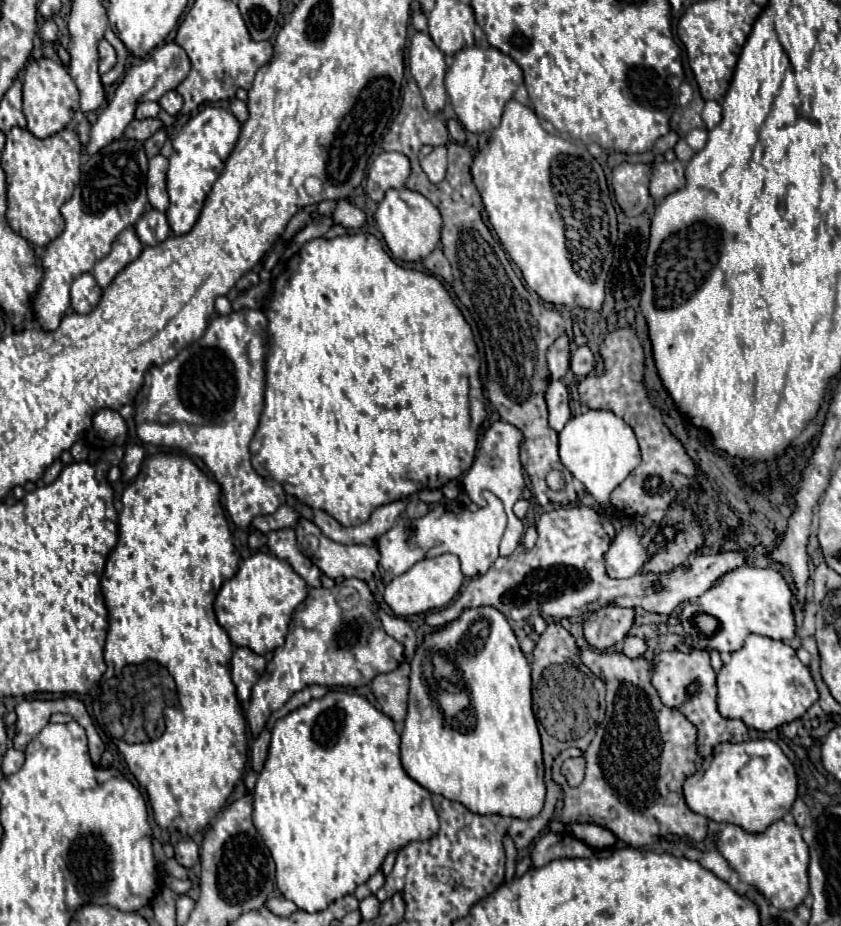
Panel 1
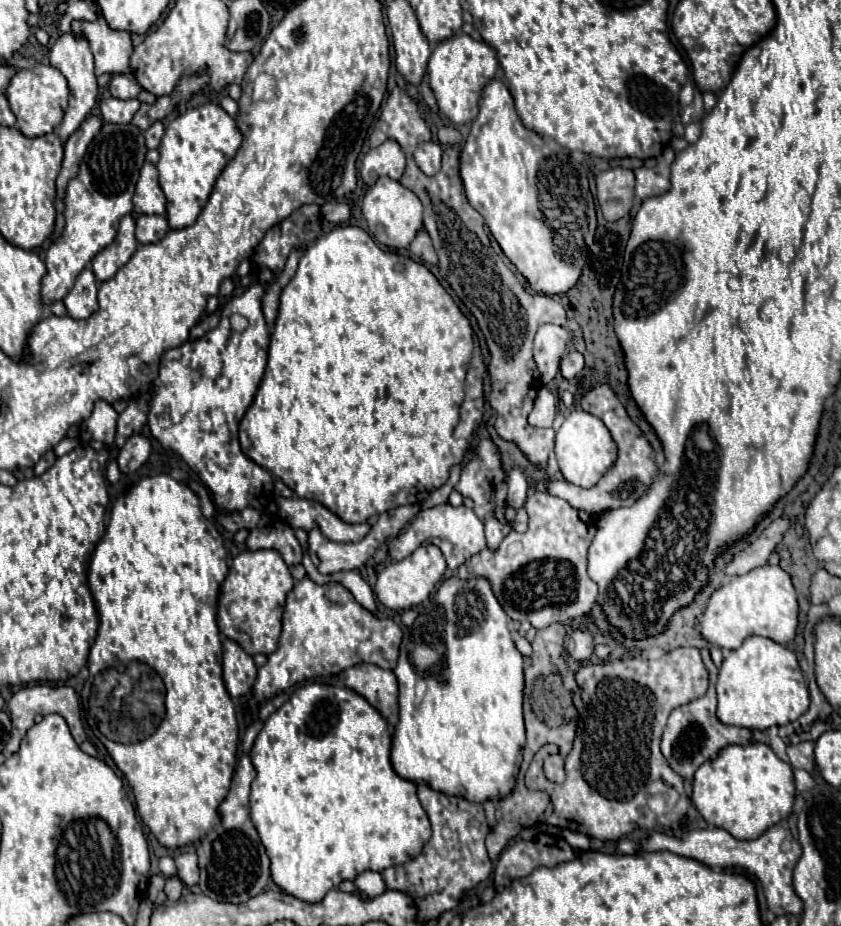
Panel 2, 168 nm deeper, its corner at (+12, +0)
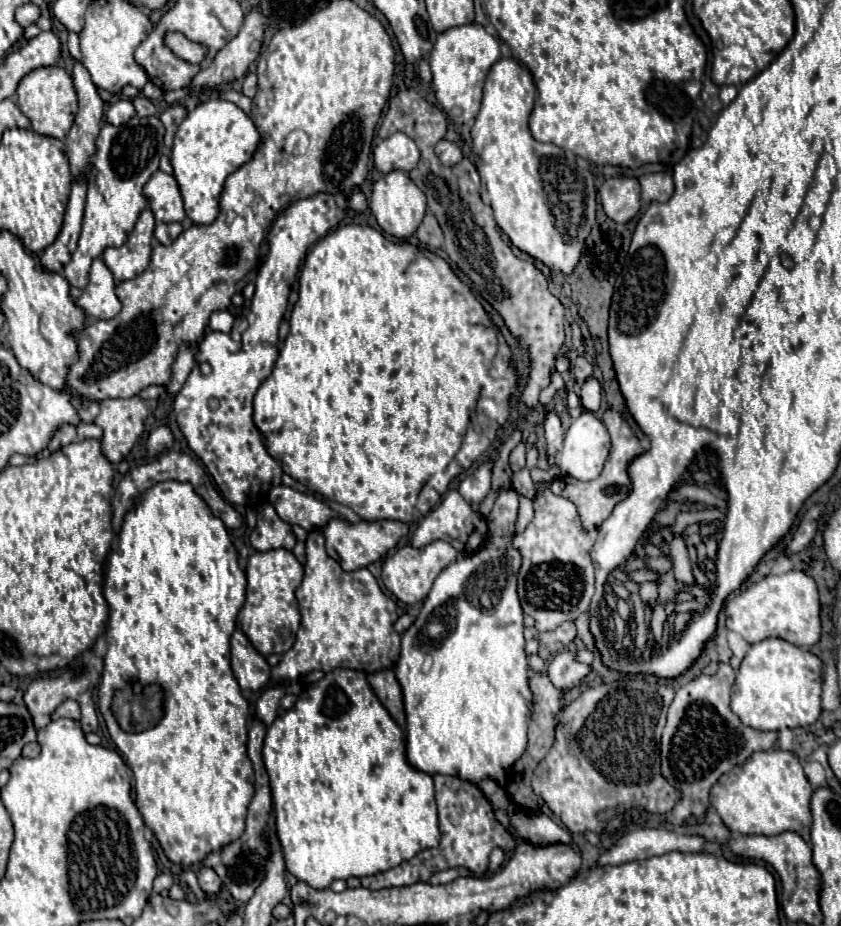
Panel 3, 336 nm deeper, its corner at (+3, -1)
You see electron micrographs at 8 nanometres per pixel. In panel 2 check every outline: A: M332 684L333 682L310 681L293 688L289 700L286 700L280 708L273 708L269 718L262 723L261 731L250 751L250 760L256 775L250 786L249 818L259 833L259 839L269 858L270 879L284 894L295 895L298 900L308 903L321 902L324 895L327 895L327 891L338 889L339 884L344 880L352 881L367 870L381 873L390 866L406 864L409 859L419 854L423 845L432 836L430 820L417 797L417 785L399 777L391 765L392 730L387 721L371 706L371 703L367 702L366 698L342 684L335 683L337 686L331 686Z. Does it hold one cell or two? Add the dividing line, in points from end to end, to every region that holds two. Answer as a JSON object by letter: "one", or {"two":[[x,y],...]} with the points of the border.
{"A":"one"}

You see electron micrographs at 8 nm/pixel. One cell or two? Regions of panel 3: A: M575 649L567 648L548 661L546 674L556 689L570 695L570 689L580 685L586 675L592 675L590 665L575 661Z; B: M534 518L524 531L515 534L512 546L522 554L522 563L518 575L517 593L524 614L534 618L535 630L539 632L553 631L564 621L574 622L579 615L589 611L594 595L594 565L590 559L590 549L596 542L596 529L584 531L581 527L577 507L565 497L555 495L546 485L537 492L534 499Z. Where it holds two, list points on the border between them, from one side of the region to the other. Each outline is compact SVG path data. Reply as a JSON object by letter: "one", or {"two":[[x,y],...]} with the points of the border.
{"A":"one","B":"one"}

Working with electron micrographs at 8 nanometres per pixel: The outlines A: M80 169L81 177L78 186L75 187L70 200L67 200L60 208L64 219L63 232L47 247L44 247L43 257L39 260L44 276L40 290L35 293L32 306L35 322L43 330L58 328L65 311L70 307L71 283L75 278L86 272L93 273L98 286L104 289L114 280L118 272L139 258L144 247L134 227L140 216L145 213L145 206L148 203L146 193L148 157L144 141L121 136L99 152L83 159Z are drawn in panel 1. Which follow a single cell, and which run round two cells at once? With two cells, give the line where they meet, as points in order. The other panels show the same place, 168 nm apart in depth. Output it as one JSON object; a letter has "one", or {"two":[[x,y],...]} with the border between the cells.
{"A":{"two":[[133,226],[128,225],[115,238],[110,250],[93,266],[92,272]]}}

